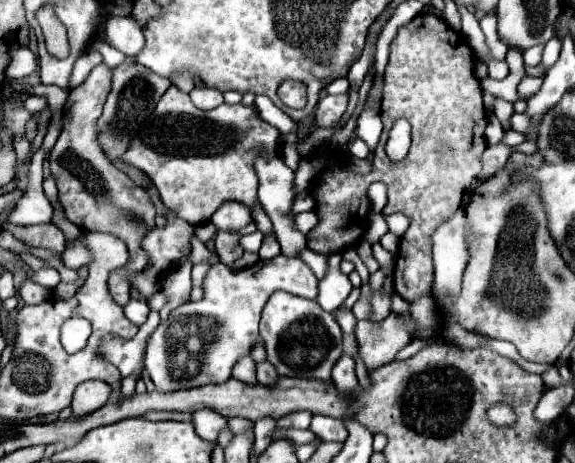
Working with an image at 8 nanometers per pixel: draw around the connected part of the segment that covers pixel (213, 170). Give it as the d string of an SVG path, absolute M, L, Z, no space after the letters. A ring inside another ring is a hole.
M170 86L160 102L156 104L156 112L152 120L148 120L140 128L140 136L130 140L128 150L120 156L122 162L142 170L158 188L158 194L164 202L164 206L180 216L182 220L198 226L202 222L208 222L210 216L216 212L216 208L226 202L226 200L238 200L244 202L248 208L254 206L258 200L256 188L258 188L258 178L252 168L252 162L256 158L254 148L266 148L270 152L276 152L278 146L278 130L270 124L266 124L258 112L250 106L242 104L220 104L214 110L198 110L192 102L190 96L180 92L176 86Z

